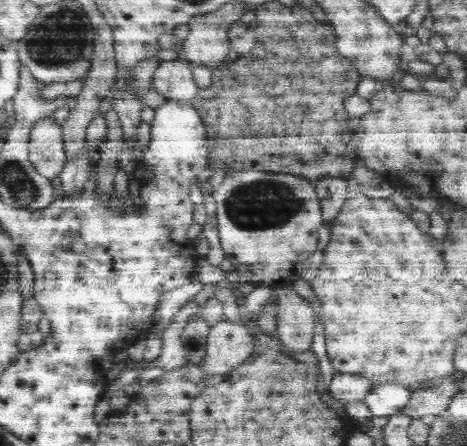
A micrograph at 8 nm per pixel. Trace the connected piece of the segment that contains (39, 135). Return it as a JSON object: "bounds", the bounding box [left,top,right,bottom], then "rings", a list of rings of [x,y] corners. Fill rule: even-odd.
{"bounds":[28,117,68,178],"rings":[[[52,117],[38,120],[31,127],[28,158],[45,178],[61,174],[68,158],[63,147],[63,129]]]}

